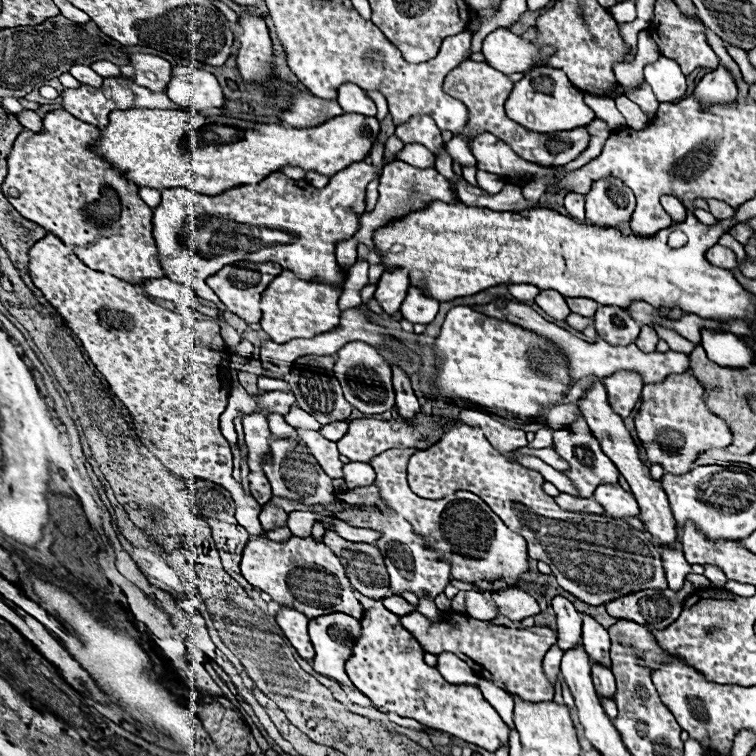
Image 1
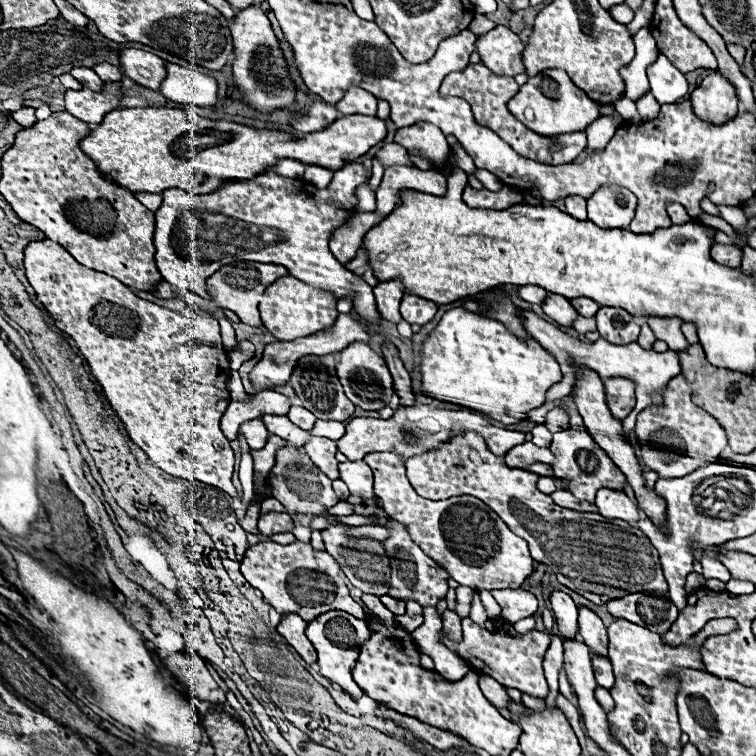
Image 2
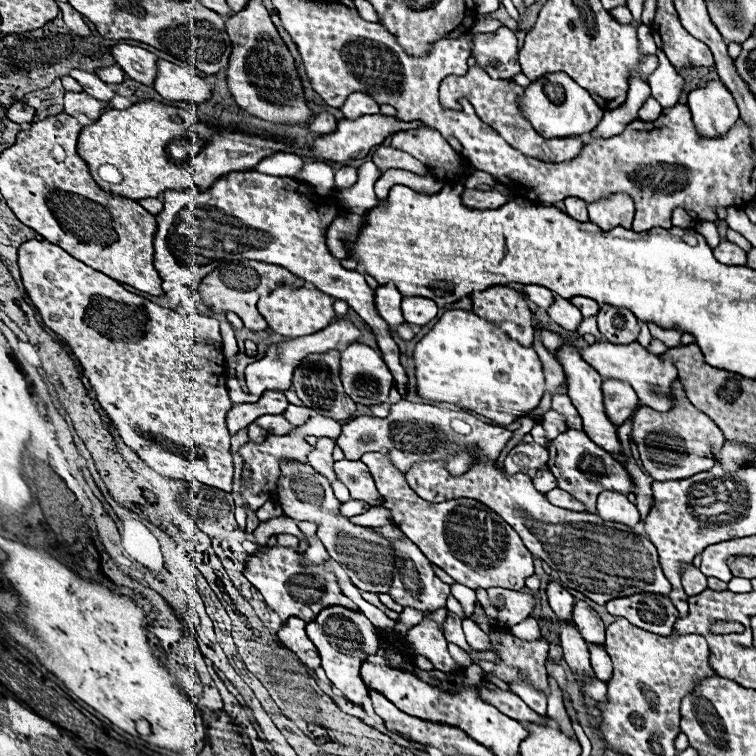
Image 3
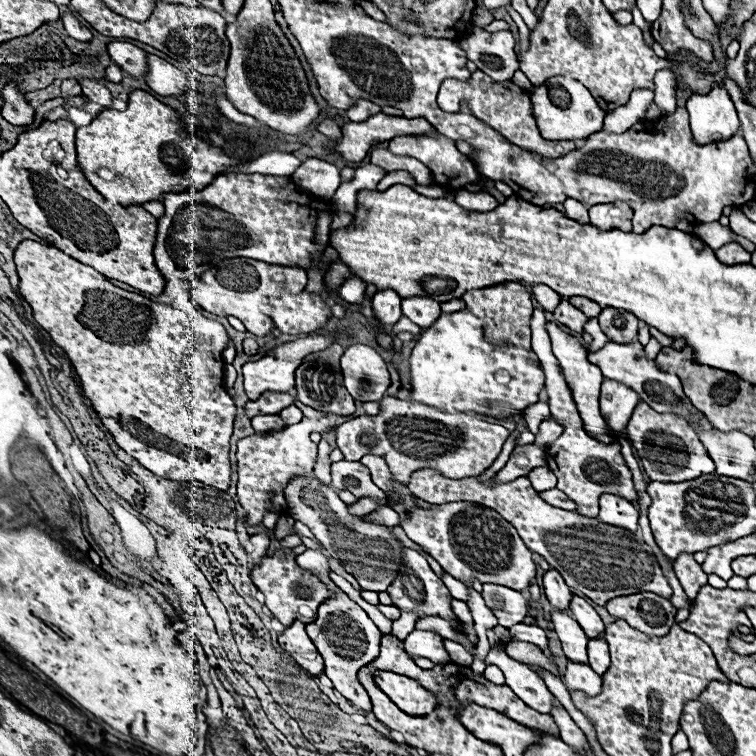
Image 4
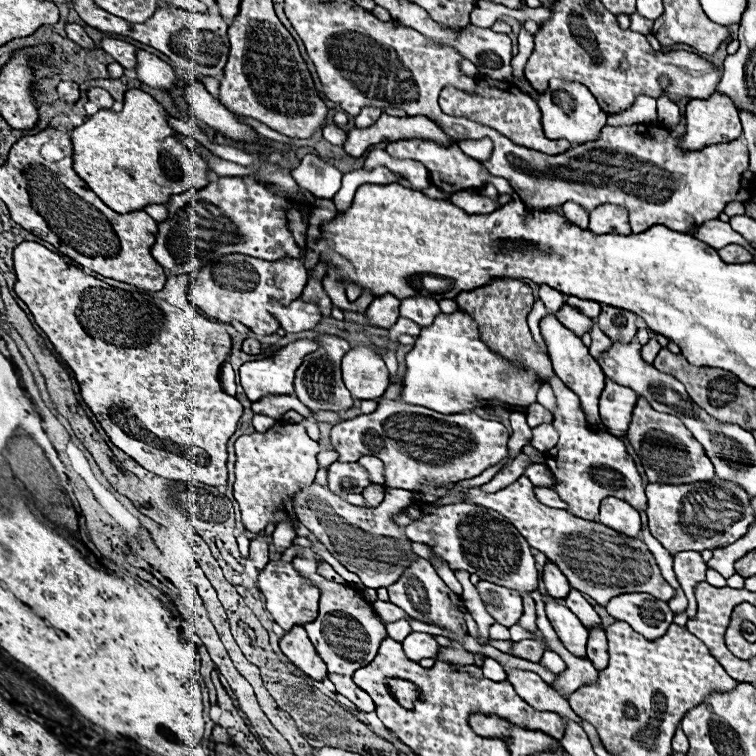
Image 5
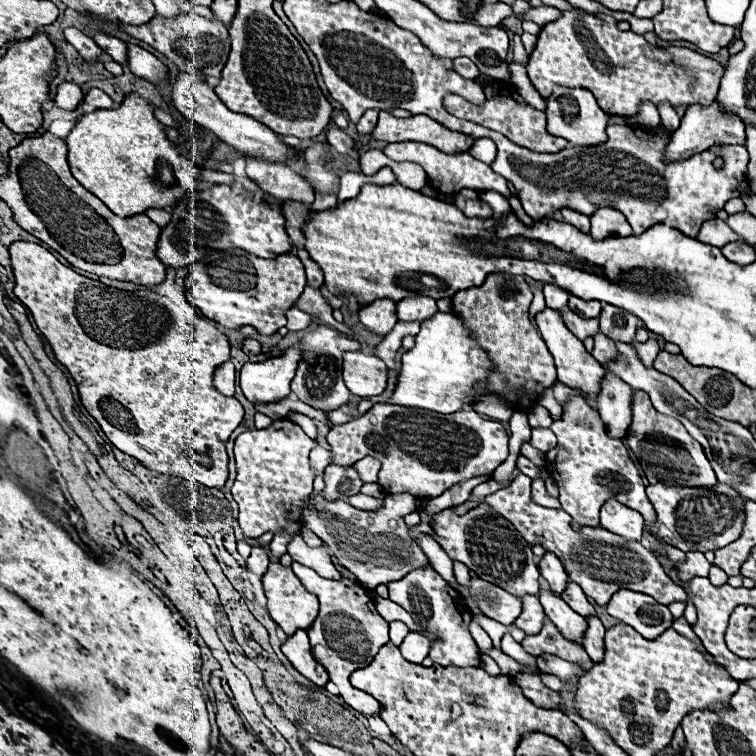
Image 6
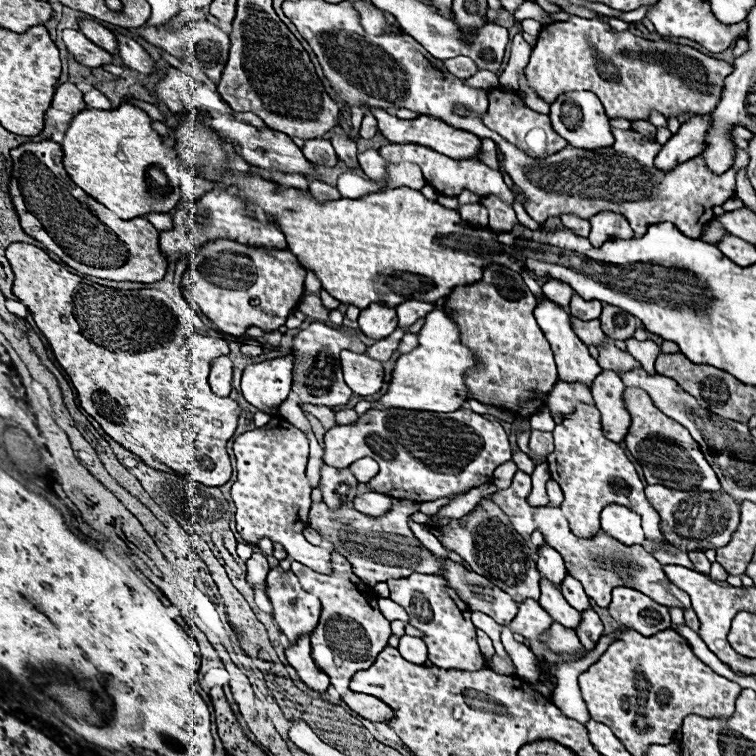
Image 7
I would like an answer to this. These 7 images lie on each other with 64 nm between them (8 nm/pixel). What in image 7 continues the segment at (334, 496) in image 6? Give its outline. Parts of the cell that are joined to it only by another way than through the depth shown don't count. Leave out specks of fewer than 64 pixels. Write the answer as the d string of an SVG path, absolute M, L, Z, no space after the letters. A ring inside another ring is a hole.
M322 464L320 492L322 492L328 508L334 510L340 506L350 506L352 500L356 498L356 484L358 484L358 480L346 468L338 470L338 468Z

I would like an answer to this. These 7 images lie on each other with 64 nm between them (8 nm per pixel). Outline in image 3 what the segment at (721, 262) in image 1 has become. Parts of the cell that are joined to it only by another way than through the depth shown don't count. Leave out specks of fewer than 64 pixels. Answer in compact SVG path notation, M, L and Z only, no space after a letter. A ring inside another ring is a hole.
M728 240L720 242L714 248L714 256L718 262L728 264L728 266L744 266L746 264L746 252Z

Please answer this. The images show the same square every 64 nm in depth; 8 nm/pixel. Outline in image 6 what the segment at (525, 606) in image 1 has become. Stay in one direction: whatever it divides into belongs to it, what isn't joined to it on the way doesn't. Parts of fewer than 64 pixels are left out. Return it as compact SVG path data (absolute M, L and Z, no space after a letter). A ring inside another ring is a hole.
M470 578L468 586L458 584L458 592L466 600L474 600L488 618L504 626L510 626L512 620L520 616L520 598L504 592L496 584L490 584L482 578Z

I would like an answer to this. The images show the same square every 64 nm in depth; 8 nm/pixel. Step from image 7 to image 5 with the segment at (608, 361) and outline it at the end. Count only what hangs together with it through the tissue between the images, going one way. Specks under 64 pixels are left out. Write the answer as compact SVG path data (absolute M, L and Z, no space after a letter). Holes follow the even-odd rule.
M594 324L594 326L592 326L590 336L592 336L590 354L592 354L594 358L598 358L598 356L600 356L600 354L602 354L602 352L608 348L608 344L612 344L612 340L608 340L608 336L604 336L604 332L600 332L598 324Z

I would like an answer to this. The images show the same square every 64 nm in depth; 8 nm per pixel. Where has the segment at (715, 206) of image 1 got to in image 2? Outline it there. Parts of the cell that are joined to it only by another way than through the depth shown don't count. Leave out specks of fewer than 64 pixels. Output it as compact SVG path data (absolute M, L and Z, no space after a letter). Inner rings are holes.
M718 206L718 208L720 208L720 216L722 216L734 230L746 230L748 218L744 216L742 208L732 208L732 206Z

